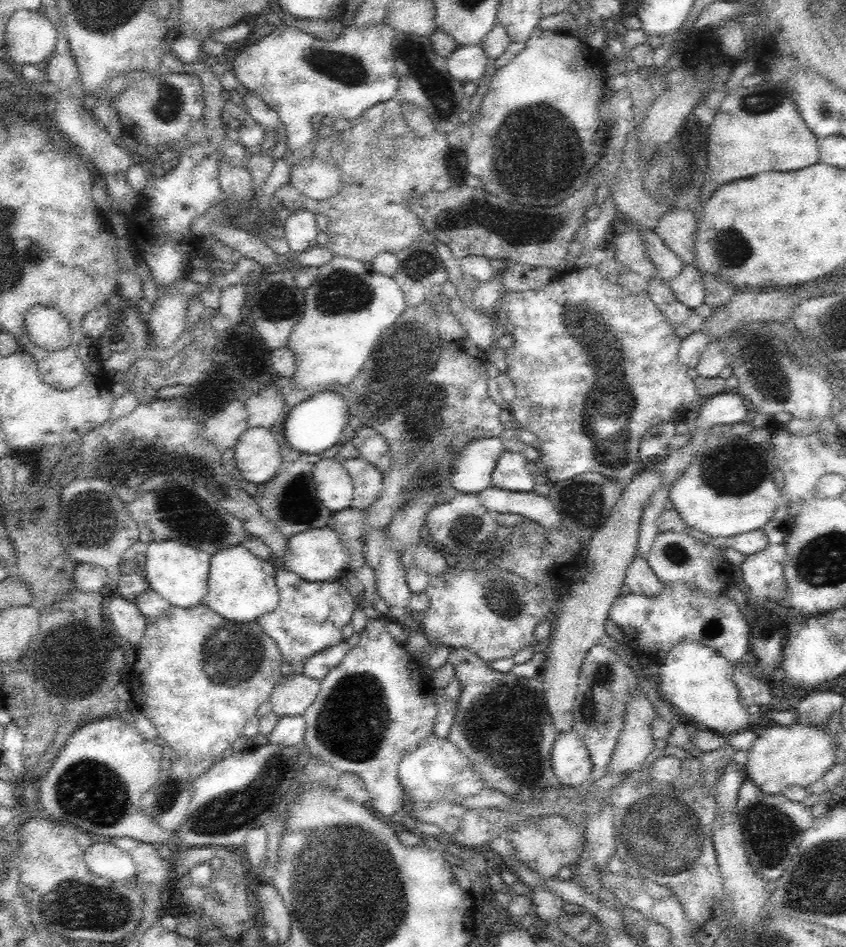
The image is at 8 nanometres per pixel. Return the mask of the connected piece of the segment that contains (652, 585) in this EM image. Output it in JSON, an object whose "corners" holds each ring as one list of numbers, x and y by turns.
{"corners":[[636,554,630,563,625,576,625,584,628,585,631,593,646,596,656,596,662,590,662,581,650,568,647,557,641,554]]}

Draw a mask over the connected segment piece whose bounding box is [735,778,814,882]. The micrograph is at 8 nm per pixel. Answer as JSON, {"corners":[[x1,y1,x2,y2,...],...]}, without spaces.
{"corners":[[745,778,739,789,735,810,739,815,750,867,765,882,777,881,792,857,797,854,802,833,807,830,814,818,810,807,801,802,790,801,784,795,766,794,752,780]]}

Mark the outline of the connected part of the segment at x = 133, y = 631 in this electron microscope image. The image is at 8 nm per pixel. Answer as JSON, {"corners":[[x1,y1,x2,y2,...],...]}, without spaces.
{"corners":[[114,594,107,614,114,622,116,632,129,642,132,648,137,648,147,629,147,618,140,612,137,604]]}

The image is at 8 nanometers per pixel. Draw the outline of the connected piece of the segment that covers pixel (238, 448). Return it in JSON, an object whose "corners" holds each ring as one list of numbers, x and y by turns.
{"corners":[[248,427,233,447,242,478,254,484,267,483,283,463,280,446,269,428]]}

